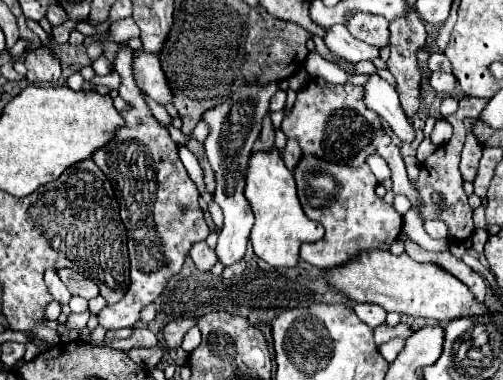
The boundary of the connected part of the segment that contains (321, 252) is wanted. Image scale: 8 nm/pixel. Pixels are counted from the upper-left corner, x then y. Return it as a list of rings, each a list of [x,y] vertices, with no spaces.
[[[302,154],[294,168],[300,204],[310,220],[320,222],[326,228],[326,236],[316,244],[306,244],[300,250],[300,258],[320,270],[332,270],[358,258],[362,248],[390,248],[400,236],[402,216],[376,196],[378,180],[368,168],[332,164],[314,154]]]

